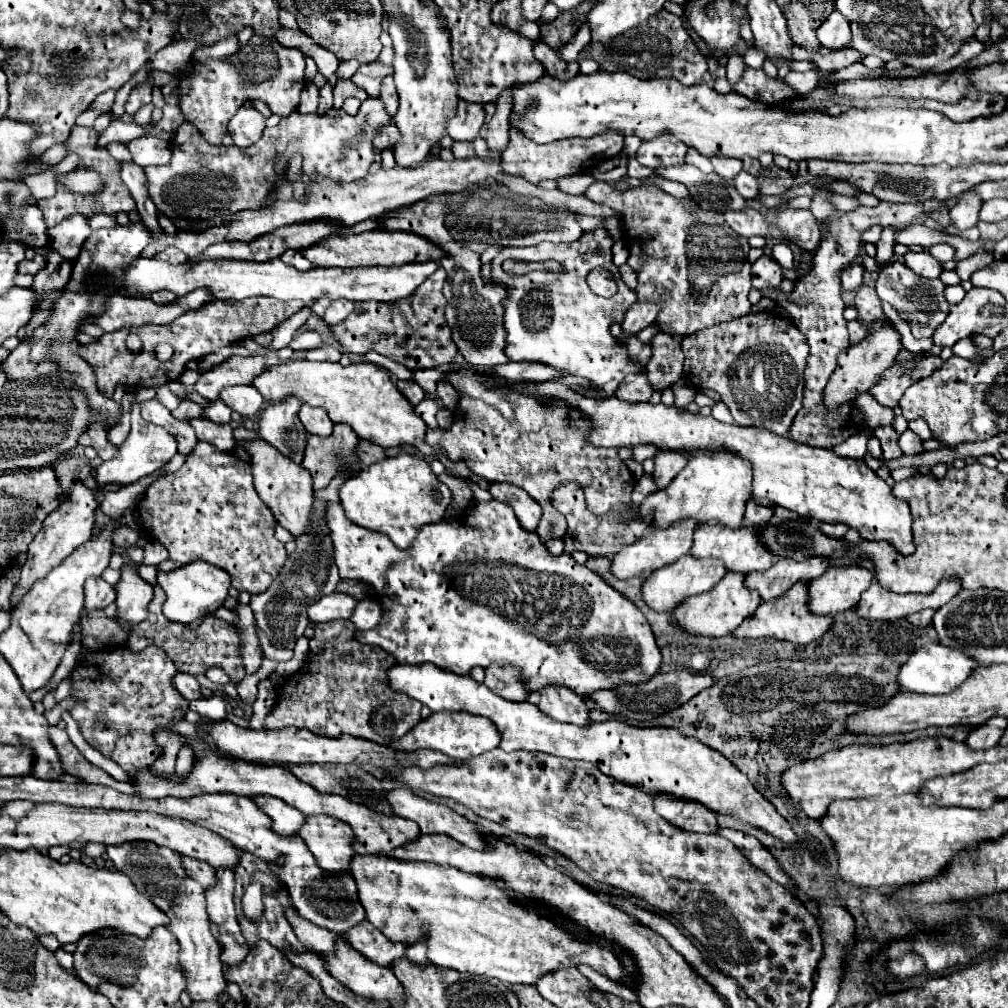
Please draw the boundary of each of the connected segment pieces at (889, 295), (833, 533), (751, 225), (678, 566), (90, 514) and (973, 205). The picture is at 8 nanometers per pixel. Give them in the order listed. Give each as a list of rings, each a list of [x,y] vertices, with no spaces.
[[[897,262],[897,264],[883,266],[875,288],[883,302],[889,302],[895,310],[901,310],[903,314],[909,316],[909,326],[911,326],[911,332],[915,338],[931,338],[933,332],[937,330],[937,326],[949,314],[949,302],[943,296],[945,284],[939,278],[935,278],[935,280],[921,278],[919,274],[911,272],[905,264]]]
[[[821,524],[819,528],[821,528],[821,532],[827,534],[829,538],[843,538],[845,532],[849,530],[849,528],[843,526],[843,524]]]
[[[743,208],[737,212],[725,212],[725,222],[739,234],[745,238],[751,236],[767,236],[769,234],[769,224],[765,220],[765,216],[753,208]]]
[[[685,554],[683,558],[677,558],[675,562],[671,562],[671,566],[663,566],[663,570],[655,570],[645,580],[643,598],[647,606],[653,608],[655,612],[667,612],[667,610],[673,610],[683,600],[687,600],[689,596],[711,590],[725,576],[725,572],[727,568],[723,566],[723,562],[719,562],[719,558],[695,558],[691,554]]]
[[[75,480],[67,492],[67,498],[61,502],[61,506],[49,514],[49,518],[43,522],[43,528],[35,536],[35,540],[29,544],[27,562],[21,570],[21,580],[13,590],[13,596],[21,600],[21,596],[41,578],[45,578],[53,566],[59,566],[77,546],[87,542],[91,538],[91,530],[95,526],[95,510],[99,508],[95,490],[87,488],[83,482]]]
[[[973,190],[971,192],[963,192],[957,198],[957,204],[949,212],[953,226],[957,226],[961,230],[973,228],[977,224],[977,220],[979,220],[981,206],[983,206],[983,200],[979,200],[979,194],[975,194]]]

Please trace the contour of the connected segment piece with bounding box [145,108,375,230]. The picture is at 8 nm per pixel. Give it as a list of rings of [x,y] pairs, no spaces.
[[[335,108],[329,110],[325,116],[293,112],[291,116],[283,118],[279,126],[265,128],[265,134],[261,136],[261,140],[251,144],[249,148],[243,148],[243,150],[239,150],[237,146],[209,144],[205,138],[201,138],[199,130],[195,130],[193,124],[185,122],[175,132],[175,138],[171,140],[171,148],[173,148],[173,158],[169,164],[145,168],[145,174],[149,180],[149,192],[151,192],[151,198],[157,206],[157,210],[165,212],[177,228],[191,228],[191,230],[217,226],[225,220],[225,216],[235,214],[239,210],[259,208],[259,178],[267,178],[273,184],[271,178],[279,178],[285,174],[287,164],[291,162],[293,152],[297,148],[303,154],[305,174],[309,178],[313,178],[313,174],[317,174],[315,176],[317,180],[331,178],[337,182],[353,182],[357,178],[363,178],[367,174],[371,162],[375,160],[371,136],[361,132],[361,128],[357,126],[357,116],[347,116],[343,110],[335,110]]]

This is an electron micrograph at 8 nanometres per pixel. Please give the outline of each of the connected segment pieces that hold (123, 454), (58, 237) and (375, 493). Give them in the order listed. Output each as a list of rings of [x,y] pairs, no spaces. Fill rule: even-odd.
[[[133,404],[131,432],[129,432],[127,440],[117,448],[117,456],[103,462],[97,468],[97,484],[103,488],[105,488],[105,484],[111,484],[111,482],[119,482],[123,486],[133,484],[133,482],[157,472],[165,462],[169,462],[175,456],[175,452],[177,452],[177,438],[171,436],[171,432],[167,432],[155,424],[143,422],[143,418],[139,416],[139,404]]]
[[[75,214],[71,218],[65,218],[59,226],[47,228],[47,238],[51,238],[51,246],[47,248],[61,254],[63,258],[77,258],[87,238],[87,232],[89,232],[87,218]]]
[[[405,452],[363,468],[359,474],[341,484],[339,496],[351,522],[387,534],[397,548],[409,548],[421,526],[441,522],[451,502],[451,490],[437,480],[431,464]]]

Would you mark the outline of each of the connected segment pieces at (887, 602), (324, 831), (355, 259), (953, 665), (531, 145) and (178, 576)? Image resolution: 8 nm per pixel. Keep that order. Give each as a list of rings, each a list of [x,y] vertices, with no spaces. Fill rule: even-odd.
[[[947,578],[931,594],[895,594],[879,586],[879,582],[871,582],[867,592],[863,592],[857,610],[861,618],[869,620],[897,620],[925,608],[939,610],[939,606],[947,604],[959,590],[959,578]]]
[[[307,816],[307,826],[299,830],[319,868],[327,872],[349,870],[353,850],[353,830],[343,820],[331,816]]]
[[[371,230],[363,234],[351,236],[331,236],[325,238],[309,248],[303,250],[305,258],[317,266],[403,266],[409,262],[425,262],[435,260],[439,262],[443,252],[431,244],[427,238],[409,232],[387,232],[387,230]]]
[[[939,642],[933,644],[925,644],[923,648],[915,650],[909,660],[901,666],[899,670],[899,686],[905,692],[917,692],[917,694],[947,694],[951,690],[955,690],[957,686],[963,684],[965,678],[969,678],[973,674],[973,670],[977,670],[979,664],[975,662],[975,658],[971,658],[971,654],[963,654],[961,650],[943,646]]]
[[[519,132],[511,134],[511,142],[507,146],[507,150],[501,156],[501,166],[505,174],[511,176],[521,176],[533,184],[539,184],[545,178],[563,178],[563,176],[571,176],[577,172],[585,172],[589,170],[593,164],[599,164],[607,158],[613,158],[615,154],[619,154],[623,148],[623,134],[599,134],[587,140],[581,138],[571,138],[571,140],[555,140],[551,144],[535,144],[533,140],[525,138]]]
[[[199,560],[171,572],[157,572],[157,586],[161,586],[165,592],[163,616],[171,622],[189,624],[205,614],[213,613],[224,603],[231,586],[231,576],[227,576],[227,572],[221,568]]]

